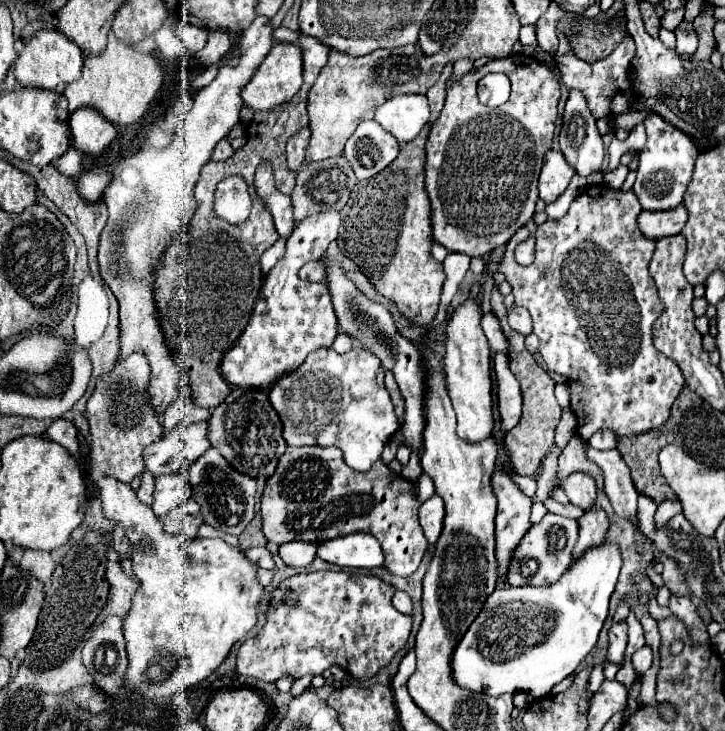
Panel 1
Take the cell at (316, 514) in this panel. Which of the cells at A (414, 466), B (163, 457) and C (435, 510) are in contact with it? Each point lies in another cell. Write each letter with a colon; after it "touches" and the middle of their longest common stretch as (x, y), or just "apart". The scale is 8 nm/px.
A: touches (405, 477)
B: apart
C: touches (421, 526)

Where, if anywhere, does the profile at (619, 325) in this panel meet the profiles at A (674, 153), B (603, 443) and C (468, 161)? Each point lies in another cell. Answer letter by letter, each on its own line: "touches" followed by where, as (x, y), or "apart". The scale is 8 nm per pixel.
A: touches (638, 199)
B: touches (602, 429)
C: touches (514, 234)

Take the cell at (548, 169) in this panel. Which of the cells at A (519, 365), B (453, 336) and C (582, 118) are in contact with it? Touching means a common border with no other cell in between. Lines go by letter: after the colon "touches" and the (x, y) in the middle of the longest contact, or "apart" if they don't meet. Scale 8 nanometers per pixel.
A: apart
B: apart
C: touches (567, 162)

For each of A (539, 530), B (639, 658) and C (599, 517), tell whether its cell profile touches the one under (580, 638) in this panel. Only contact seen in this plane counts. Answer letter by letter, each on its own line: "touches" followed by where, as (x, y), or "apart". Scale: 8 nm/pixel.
A: touches (545, 584)
B: apart
C: touches (587, 549)

